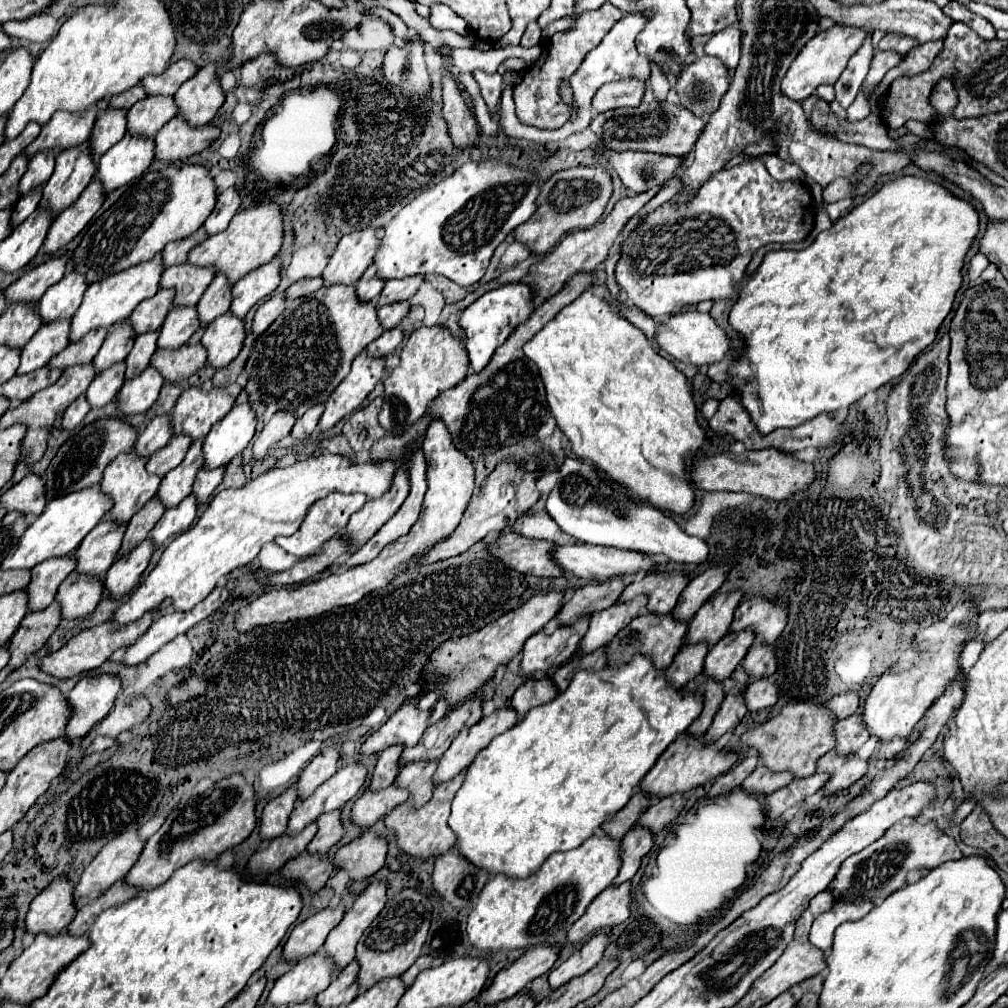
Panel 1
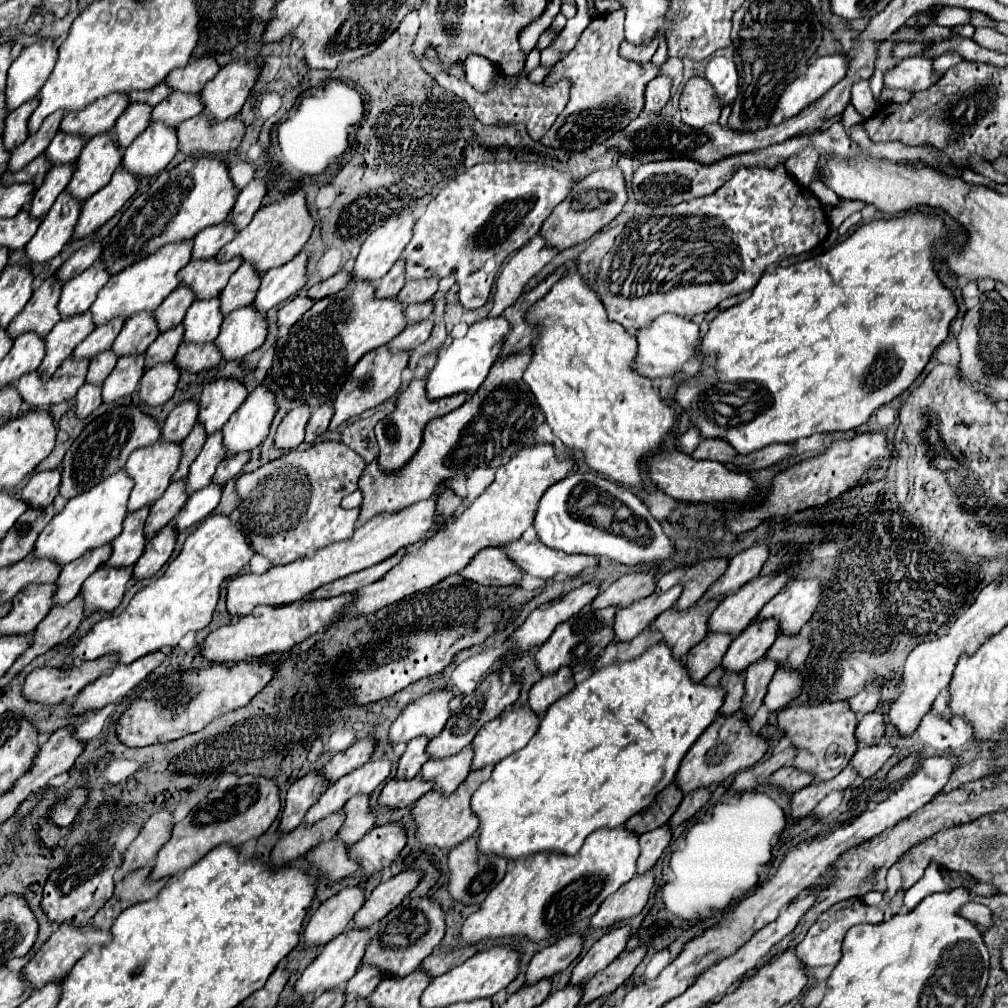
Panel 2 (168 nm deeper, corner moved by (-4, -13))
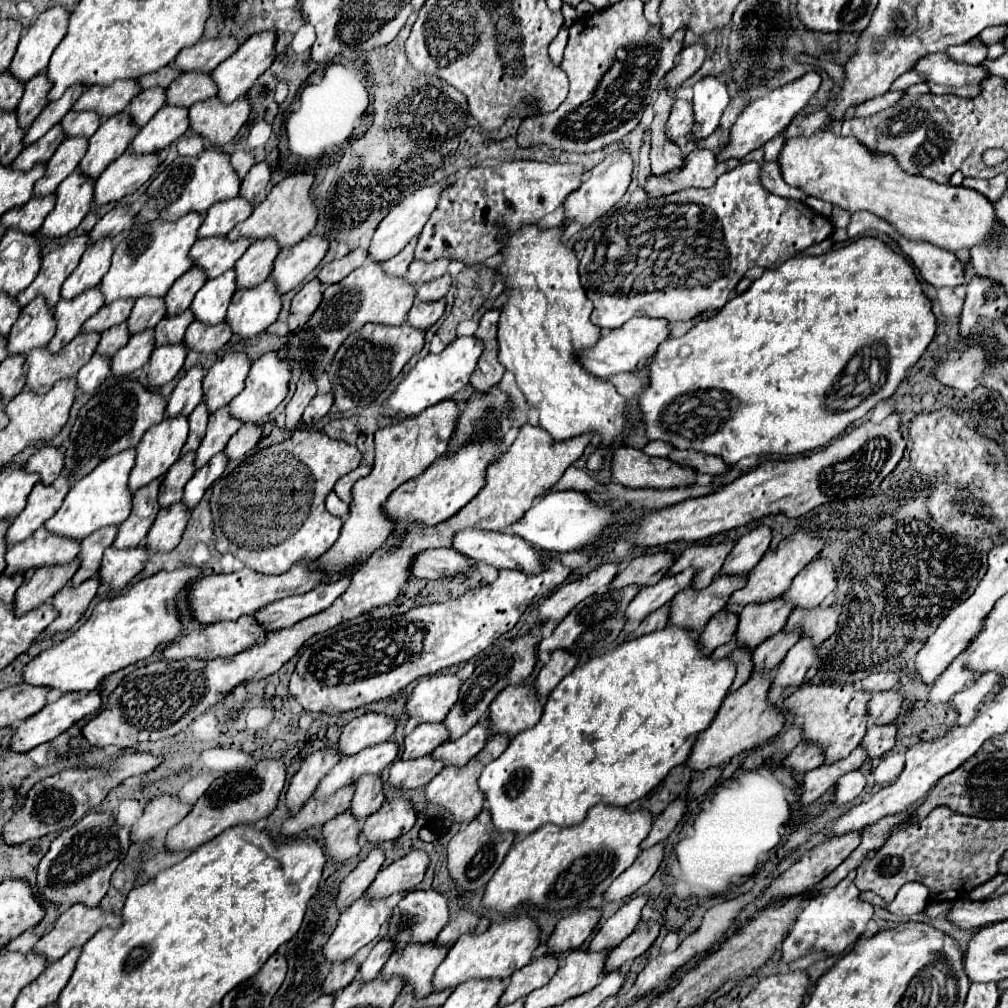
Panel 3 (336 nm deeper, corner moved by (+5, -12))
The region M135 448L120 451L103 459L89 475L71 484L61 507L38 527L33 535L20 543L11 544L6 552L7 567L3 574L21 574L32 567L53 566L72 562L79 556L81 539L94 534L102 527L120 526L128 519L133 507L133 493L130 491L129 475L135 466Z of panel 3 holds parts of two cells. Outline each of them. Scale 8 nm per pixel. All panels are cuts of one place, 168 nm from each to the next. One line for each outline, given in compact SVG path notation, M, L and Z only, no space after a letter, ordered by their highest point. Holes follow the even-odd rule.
M132 447L130 450L111 455L109 459L103 459L89 475L73 482L61 507L44 523L43 527L46 527L47 532L81 541L102 527L120 526L128 519L133 507L129 475L135 466L135 454L135 448Z
M40 526L28 539L9 546L3 574L12 576L32 567L72 562L74 557L79 556L80 549L80 541L48 533L46 527Z

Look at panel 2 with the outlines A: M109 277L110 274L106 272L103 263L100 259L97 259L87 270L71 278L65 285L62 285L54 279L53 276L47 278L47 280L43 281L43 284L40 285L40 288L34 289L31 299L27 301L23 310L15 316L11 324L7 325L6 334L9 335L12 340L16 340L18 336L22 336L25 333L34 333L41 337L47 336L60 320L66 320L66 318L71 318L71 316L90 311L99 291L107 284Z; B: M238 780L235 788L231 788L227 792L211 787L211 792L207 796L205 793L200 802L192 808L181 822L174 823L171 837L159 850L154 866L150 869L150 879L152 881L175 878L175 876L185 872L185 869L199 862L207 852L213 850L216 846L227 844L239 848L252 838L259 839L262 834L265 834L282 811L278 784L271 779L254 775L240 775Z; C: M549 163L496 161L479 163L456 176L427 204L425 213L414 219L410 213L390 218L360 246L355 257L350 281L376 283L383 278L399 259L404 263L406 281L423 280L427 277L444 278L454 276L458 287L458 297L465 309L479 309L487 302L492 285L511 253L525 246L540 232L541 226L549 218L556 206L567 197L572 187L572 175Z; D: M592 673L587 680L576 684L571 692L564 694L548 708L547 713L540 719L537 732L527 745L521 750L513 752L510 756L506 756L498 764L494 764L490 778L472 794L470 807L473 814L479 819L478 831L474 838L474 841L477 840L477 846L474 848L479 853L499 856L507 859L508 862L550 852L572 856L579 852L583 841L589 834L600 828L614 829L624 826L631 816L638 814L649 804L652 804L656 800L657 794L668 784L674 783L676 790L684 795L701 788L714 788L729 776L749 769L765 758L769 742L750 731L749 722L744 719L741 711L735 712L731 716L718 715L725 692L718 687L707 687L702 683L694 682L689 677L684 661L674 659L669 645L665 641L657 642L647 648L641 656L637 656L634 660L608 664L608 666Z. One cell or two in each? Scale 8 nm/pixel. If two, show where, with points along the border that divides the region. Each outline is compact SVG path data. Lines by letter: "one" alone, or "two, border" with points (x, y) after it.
A: two, border (62, 285), (56, 303), (56, 310), (61, 319)
B: one
C: two, border (416, 219), (411, 228), (411, 237), (399, 254), (400, 258)
D: two, border (717, 714), (715, 719), (696, 738), (680, 760), (678, 768), (674, 773), (674, 782)

